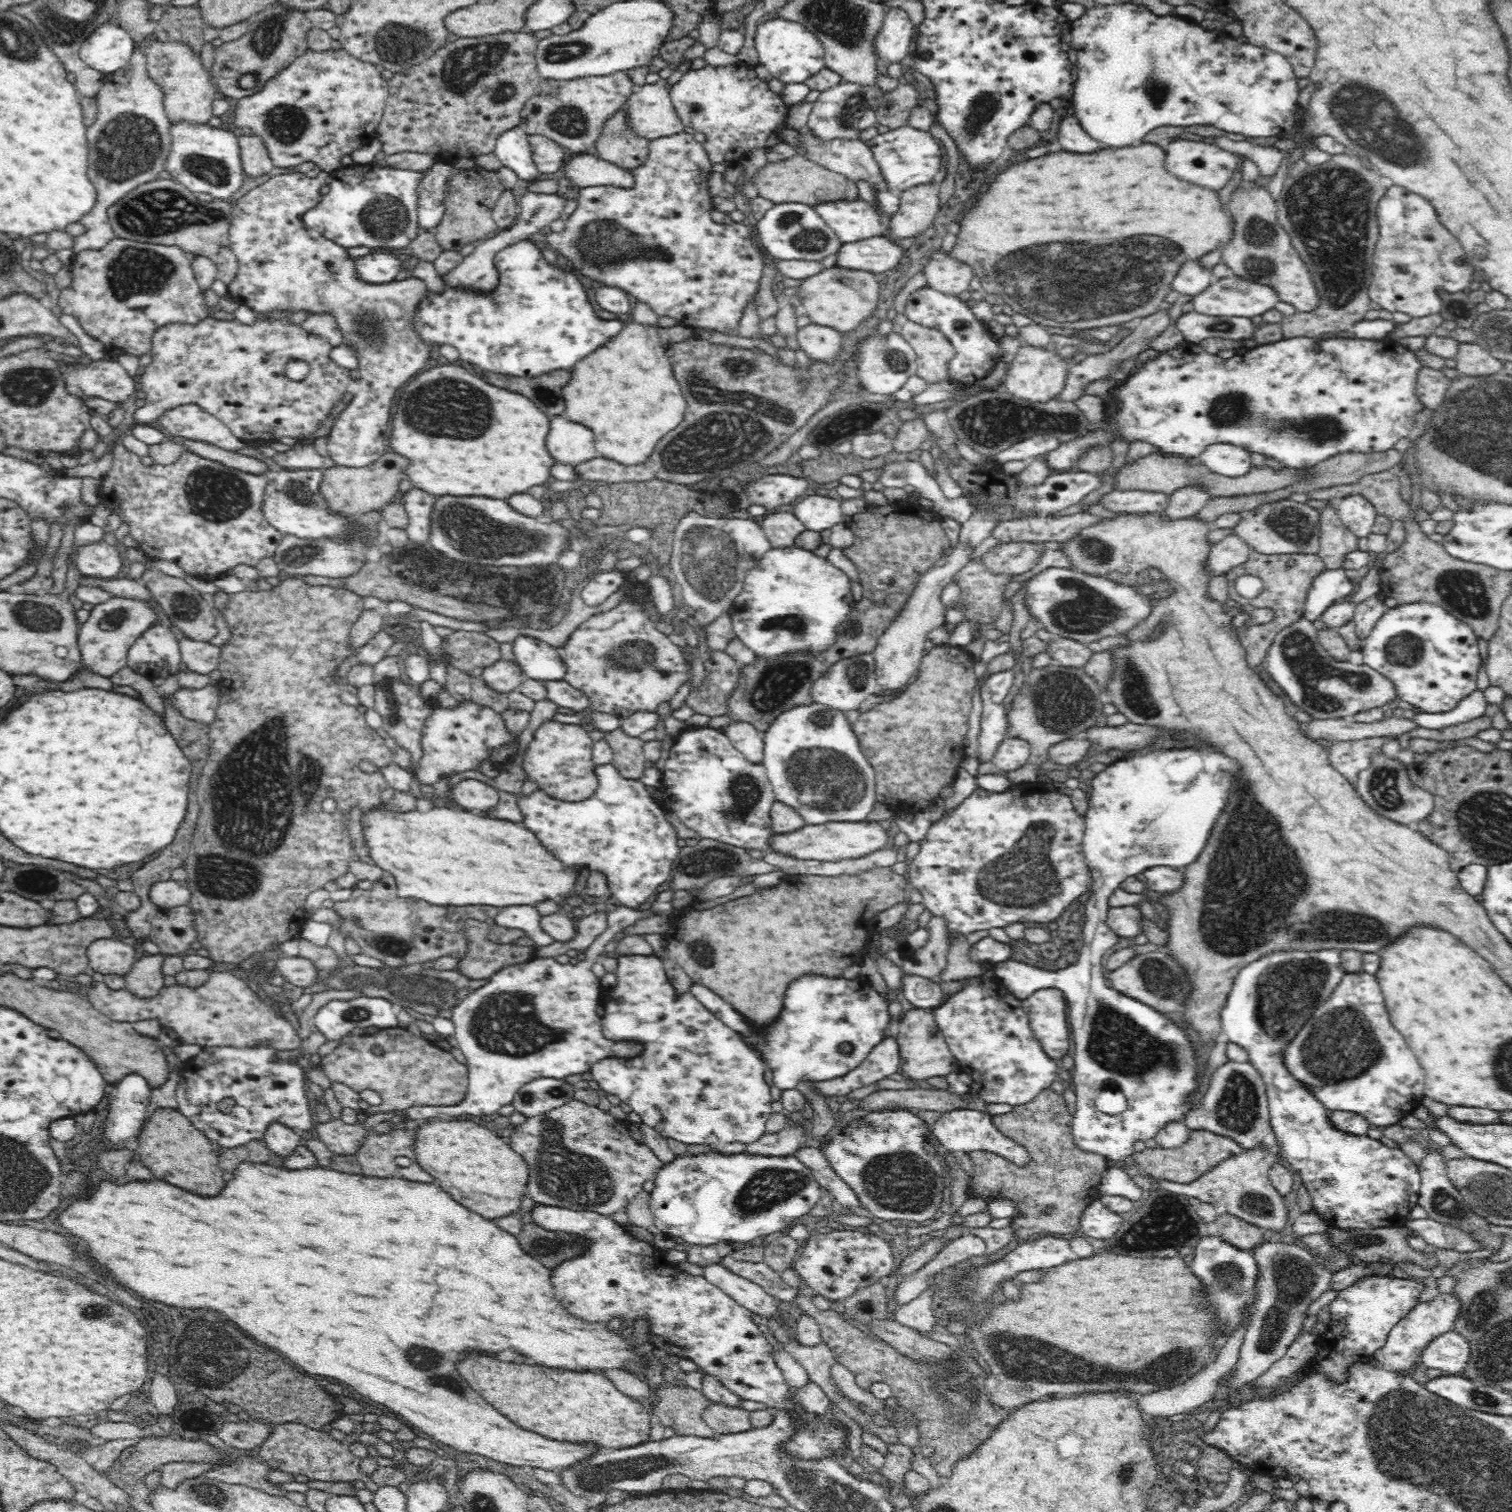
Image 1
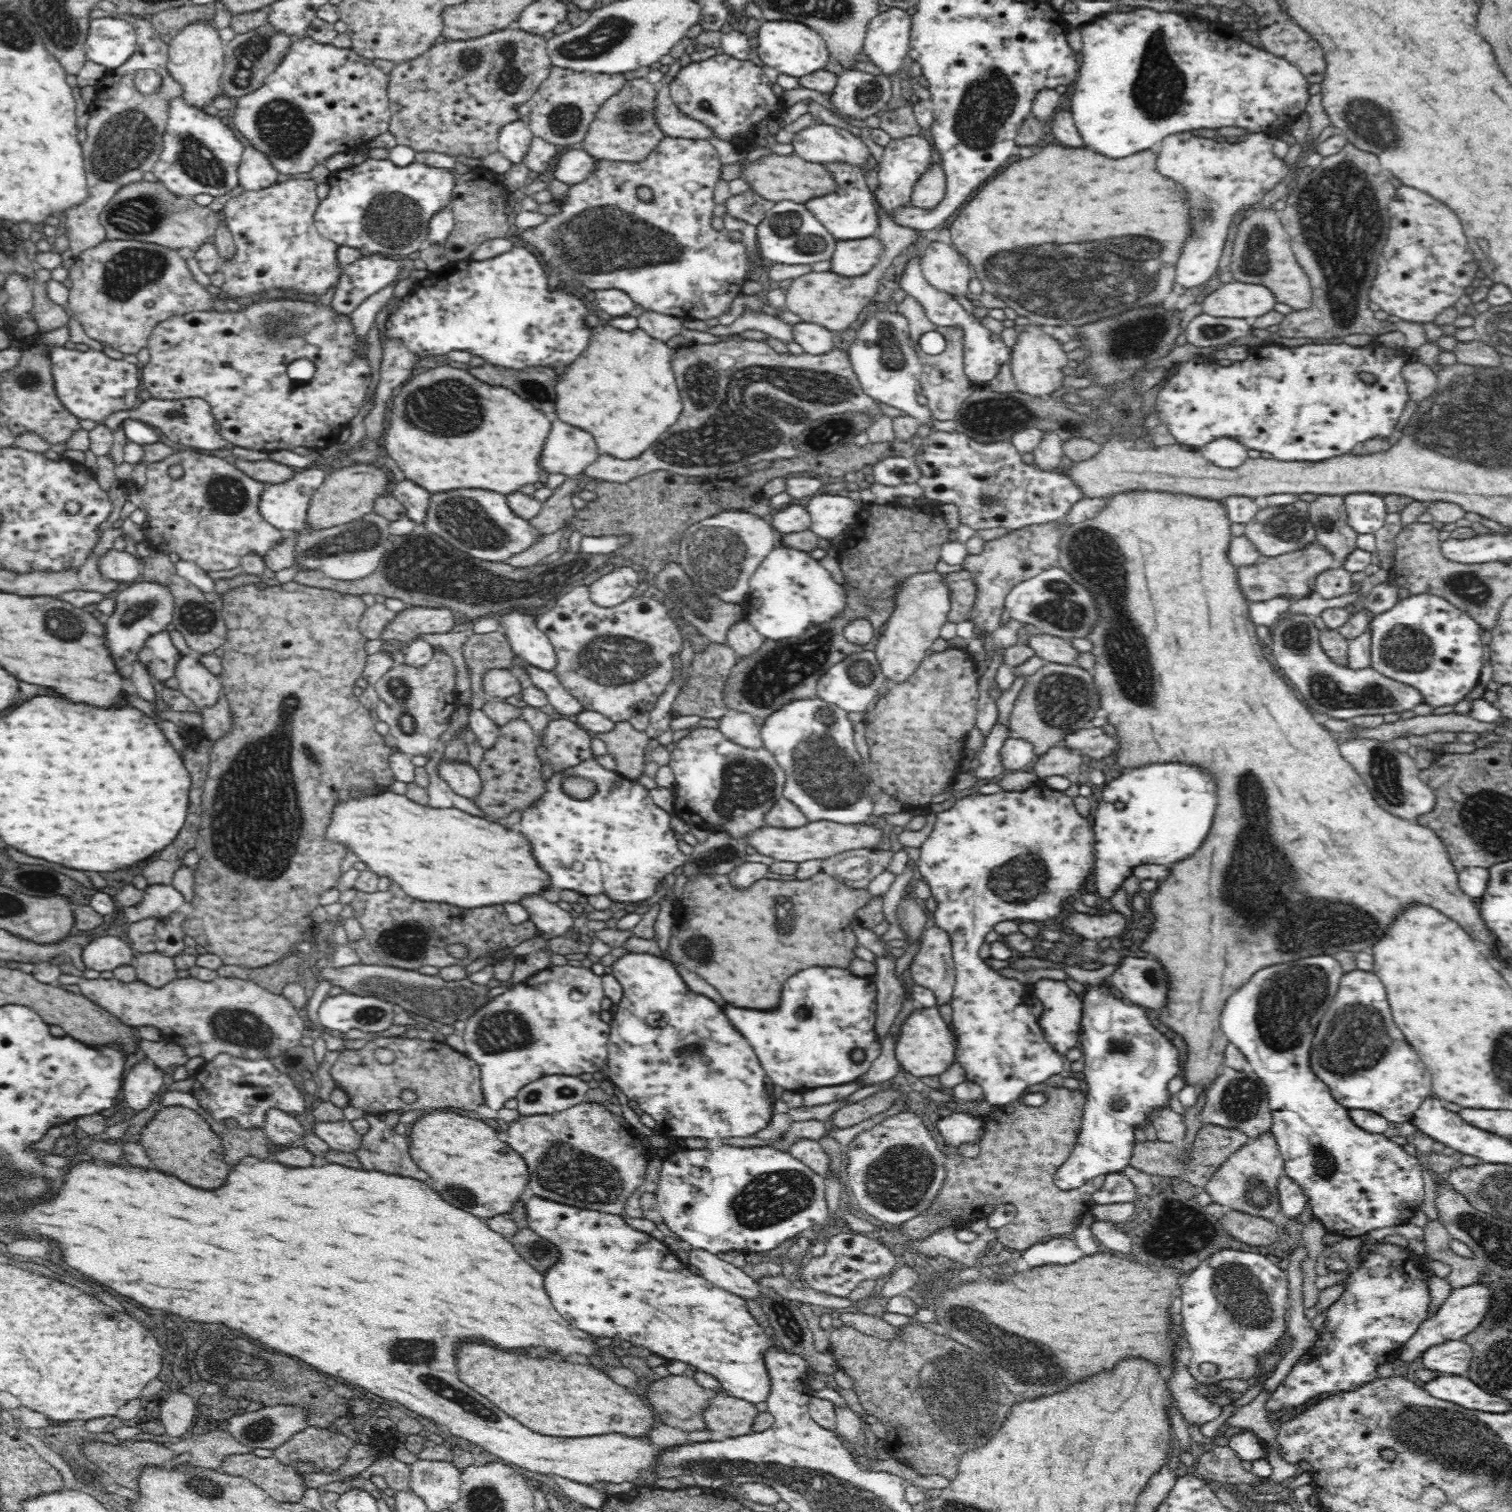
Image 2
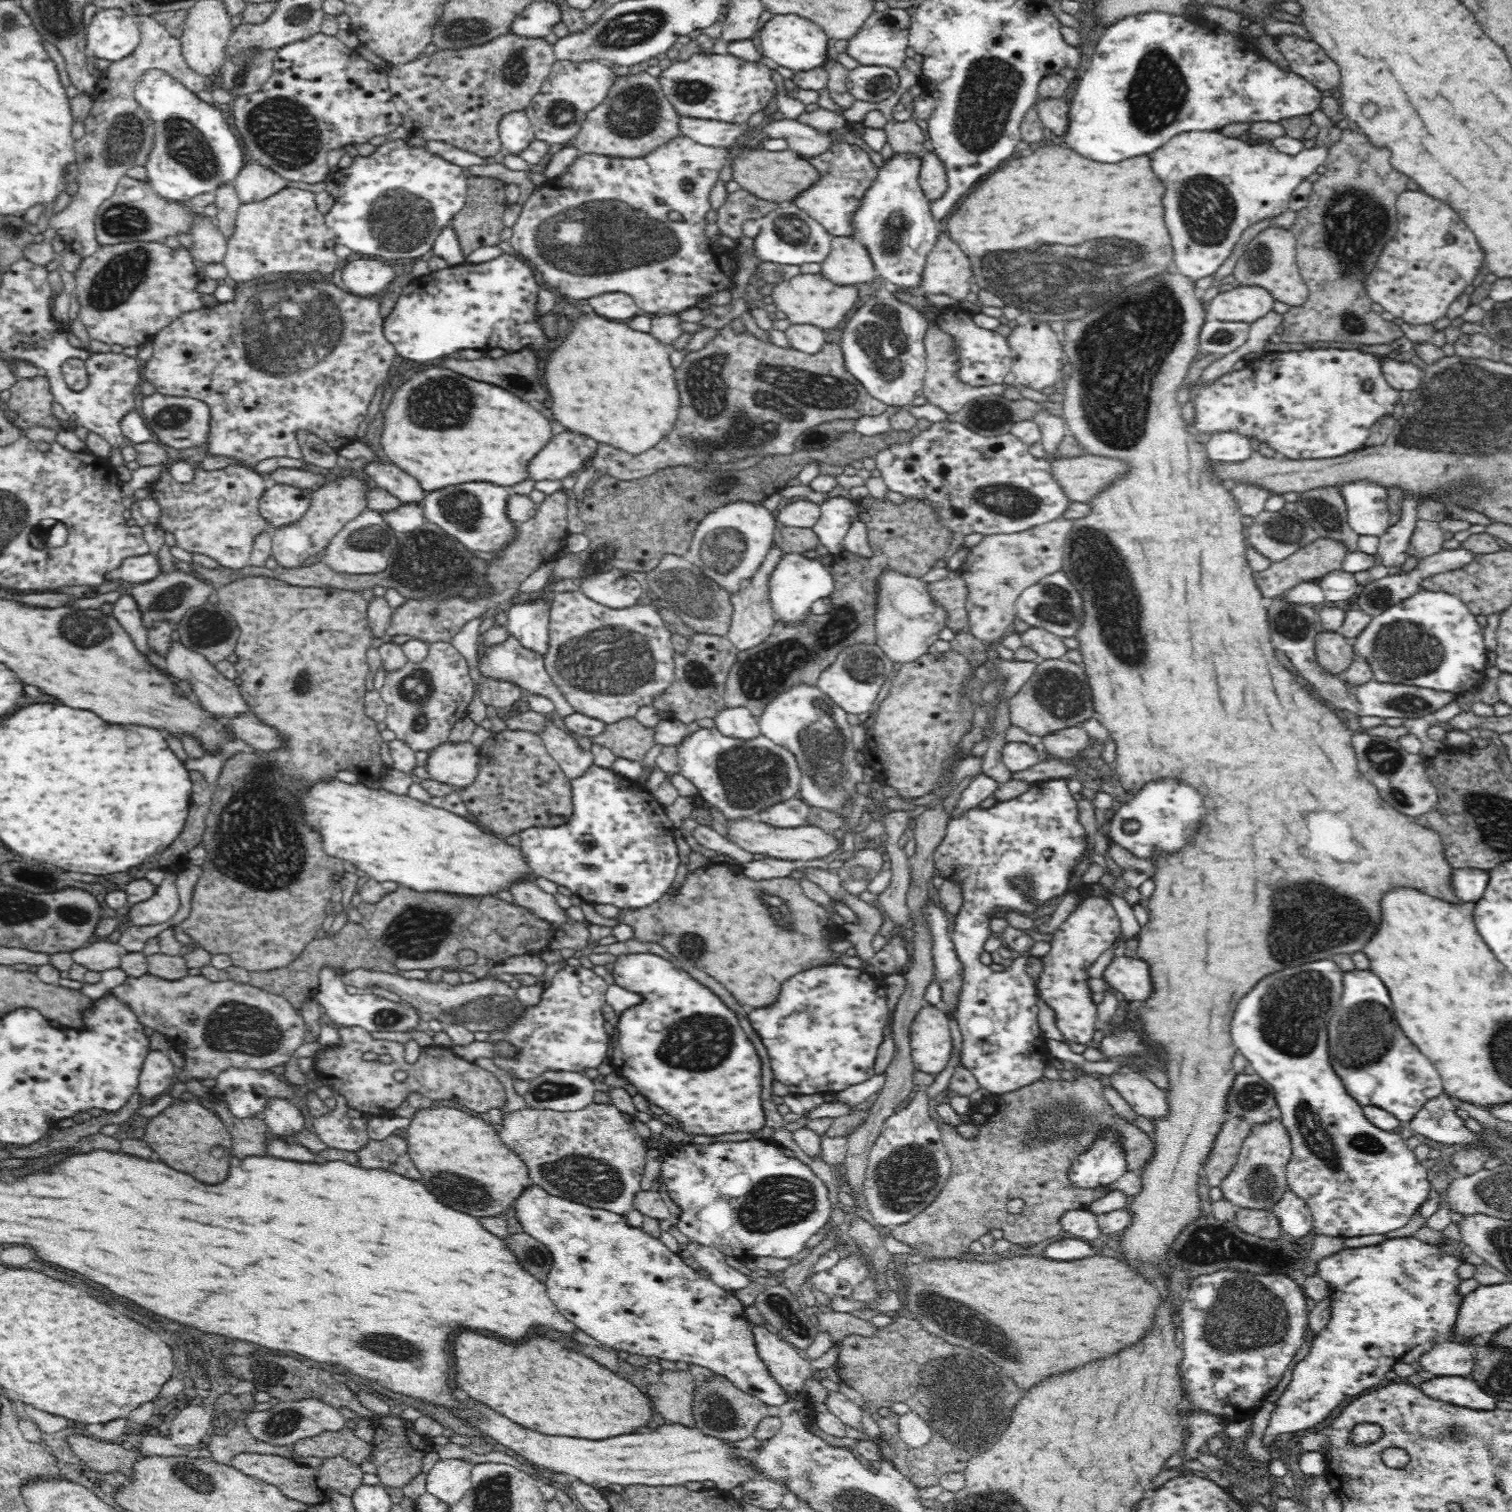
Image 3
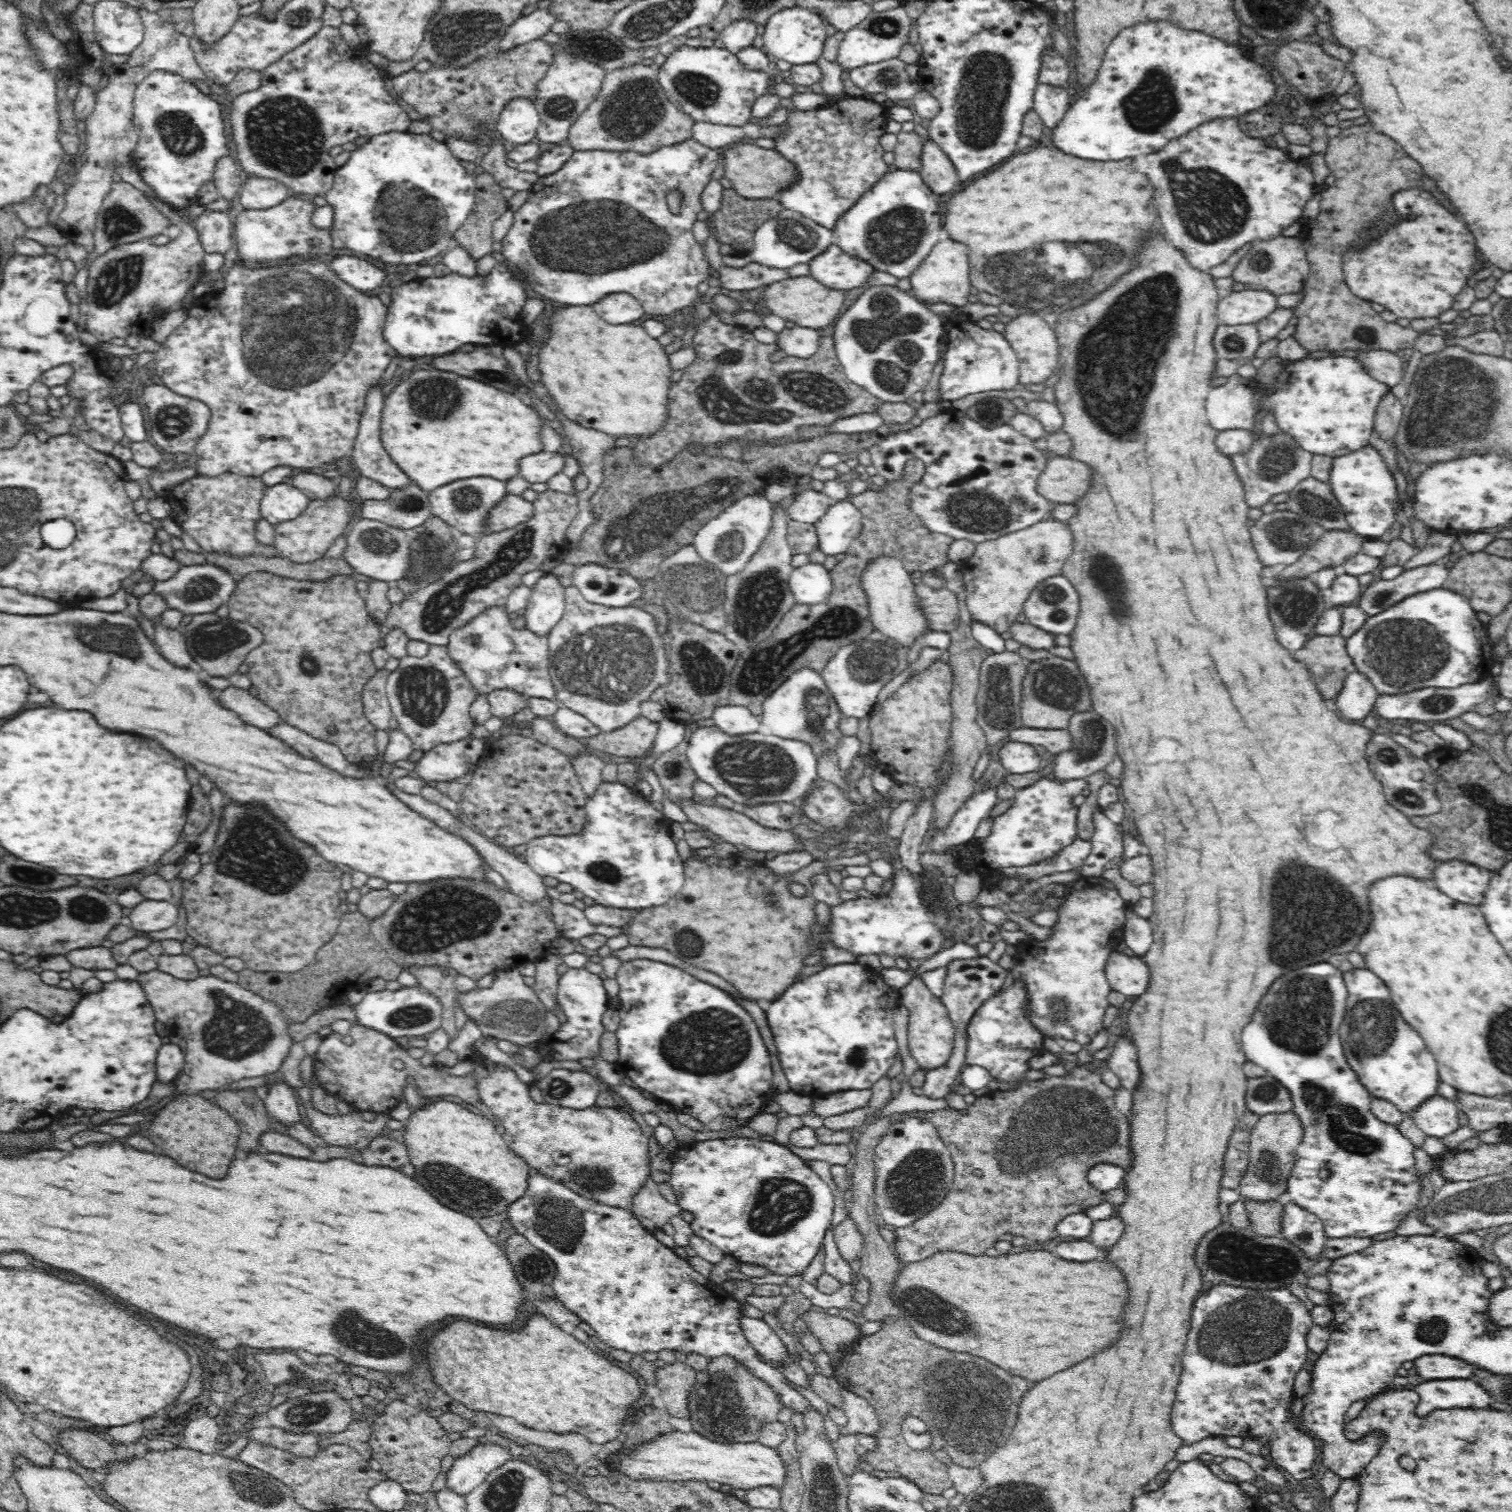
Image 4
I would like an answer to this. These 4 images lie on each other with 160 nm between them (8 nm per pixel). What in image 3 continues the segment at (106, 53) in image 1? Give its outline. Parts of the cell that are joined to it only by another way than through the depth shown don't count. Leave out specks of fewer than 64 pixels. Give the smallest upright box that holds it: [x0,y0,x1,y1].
[86,9,140,64]

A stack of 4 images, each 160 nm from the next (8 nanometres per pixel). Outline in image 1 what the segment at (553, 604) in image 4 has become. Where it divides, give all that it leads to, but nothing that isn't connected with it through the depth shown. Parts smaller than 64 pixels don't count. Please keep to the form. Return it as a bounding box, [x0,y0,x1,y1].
[512,635,567,682]

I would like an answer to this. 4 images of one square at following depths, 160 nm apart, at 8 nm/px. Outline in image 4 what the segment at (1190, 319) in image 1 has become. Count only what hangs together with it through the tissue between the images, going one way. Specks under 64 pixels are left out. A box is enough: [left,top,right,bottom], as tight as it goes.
[1212,323,1261,359]

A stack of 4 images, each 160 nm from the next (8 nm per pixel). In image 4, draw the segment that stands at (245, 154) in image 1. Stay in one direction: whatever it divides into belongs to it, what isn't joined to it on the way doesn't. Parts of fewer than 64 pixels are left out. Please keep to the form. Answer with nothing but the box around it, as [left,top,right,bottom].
[236,175,292,209]

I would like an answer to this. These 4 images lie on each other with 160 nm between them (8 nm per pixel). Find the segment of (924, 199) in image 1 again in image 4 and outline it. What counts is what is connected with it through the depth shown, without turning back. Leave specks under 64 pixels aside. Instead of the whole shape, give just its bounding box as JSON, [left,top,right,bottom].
[919,140,958,196]

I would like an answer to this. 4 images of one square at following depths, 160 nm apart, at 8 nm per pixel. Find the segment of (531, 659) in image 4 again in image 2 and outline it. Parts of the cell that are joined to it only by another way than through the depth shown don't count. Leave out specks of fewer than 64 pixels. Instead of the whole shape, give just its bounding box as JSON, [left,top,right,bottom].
[527,666,584,714]

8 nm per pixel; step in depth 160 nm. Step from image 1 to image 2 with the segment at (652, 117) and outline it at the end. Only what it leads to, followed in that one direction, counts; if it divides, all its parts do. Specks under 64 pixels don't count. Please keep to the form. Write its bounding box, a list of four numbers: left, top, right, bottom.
[653,59,710,139]

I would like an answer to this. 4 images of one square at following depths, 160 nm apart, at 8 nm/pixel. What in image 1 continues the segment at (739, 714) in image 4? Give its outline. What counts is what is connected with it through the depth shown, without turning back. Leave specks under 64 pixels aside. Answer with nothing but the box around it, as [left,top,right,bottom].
[724,721,763,764]

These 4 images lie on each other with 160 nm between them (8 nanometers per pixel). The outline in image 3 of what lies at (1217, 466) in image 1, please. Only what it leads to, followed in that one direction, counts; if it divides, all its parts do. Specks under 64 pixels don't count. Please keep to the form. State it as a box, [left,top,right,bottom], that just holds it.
[1204,431,1253,465]

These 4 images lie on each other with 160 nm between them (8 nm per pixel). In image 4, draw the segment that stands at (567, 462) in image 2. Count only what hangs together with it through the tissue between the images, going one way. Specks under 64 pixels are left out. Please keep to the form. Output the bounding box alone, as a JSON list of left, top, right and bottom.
[520,449,566,484]

